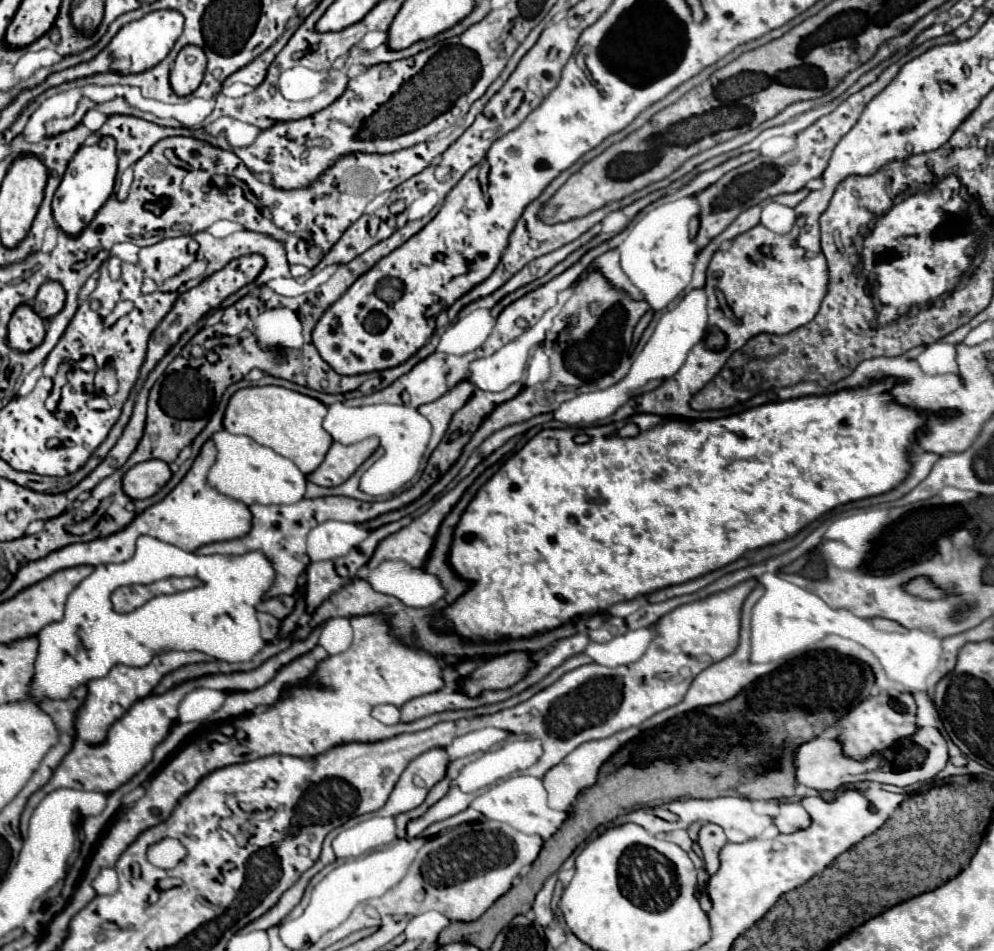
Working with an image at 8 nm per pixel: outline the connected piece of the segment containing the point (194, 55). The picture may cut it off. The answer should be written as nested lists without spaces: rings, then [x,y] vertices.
[[[185,45],[171,69],[171,87],[177,95],[191,95],[203,81],[203,73],[207,67],[205,51],[197,45]]]

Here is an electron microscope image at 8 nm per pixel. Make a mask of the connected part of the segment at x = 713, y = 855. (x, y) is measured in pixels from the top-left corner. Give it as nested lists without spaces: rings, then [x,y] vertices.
[[[713,823],[701,827],[697,843],[699,843],[701,851],[703,851],[707,873],[713,875],[719,869],[719,851],[727,843],[727,837],[725,837],[723,829],[719,825],[713,825]]]

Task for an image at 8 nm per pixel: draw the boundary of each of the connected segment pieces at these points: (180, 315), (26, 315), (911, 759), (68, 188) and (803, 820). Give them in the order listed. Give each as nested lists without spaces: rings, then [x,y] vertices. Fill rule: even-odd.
[[[245,255],[239,259],[233,259],[231,263],[227,263],[221,271],[213,273],[211,277],[203,279],[203,283],[199,283],[197,287],[193,287],[191,291],[179,295],[179,299],[175,301],[173,309],[165,315],[165,319],[159,323],[159,327],[153,331],[151,339],[149,339],[149,349],[147,349],[147,359],[141,367],[141,377],[139,383],[151,373],[151,369],[163,359],[163,355],[169,351],[169,347],[173,347],[179,337],[193,325],[197,323],[201,317],[205,317],[211,309],[217,309],[229,295],[233,295],[235,291],[239,291],[241,287],[245,287],[247,283],[253,283],[257,279],[257,275],[263,271],[265,267],[265,257],[263,255]]]
[[[19,305],[9,321],[9,345],[17,351],[35,349],[45,337],[45,323],[29,305]]]
[[[919,727],[911,737],[901,739],[901,747],[893,745],[885,753],[873,753],[861,761],[851,759],[843,753],[843,745],[835,737],[819,735],[809,743],[803,743],[795,755],[797,763],[797,783],[807,785],[817,791],[835,791],[841,785],[847,783],[859,783],[859,781],[875,781],[875,783],[887,783],[897,787],[909,787],[915,783],[925,783],[933,779],[947,763],[947,741],[941,737],[941,733],[935,727]]]
[[[101,137],[93,145],[79,147],[79,151],[69,161],[61,185],[57,187],[53,197],[53,217],[67,235],[79,235],[79,231],[83,231],[83,227],[91,223],[95,213],[101,209],[101,205],[109,199],[113,191],[115,173],[117,173],[117,155],[113,137]]]
[[[783,803],[775,815],[775,825],[781,833],[795,833],[811,825],[811,817],[801,803]]]

